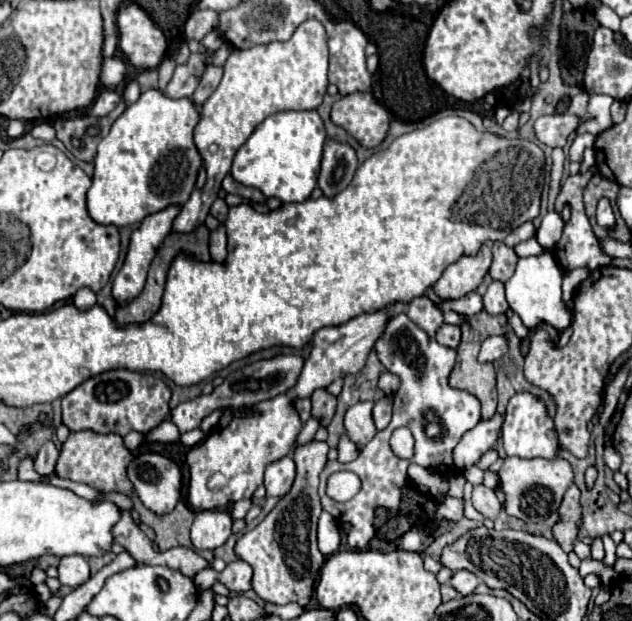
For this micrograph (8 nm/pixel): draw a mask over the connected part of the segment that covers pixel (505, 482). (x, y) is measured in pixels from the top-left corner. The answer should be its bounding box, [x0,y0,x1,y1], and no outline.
[498,457,574,523]

